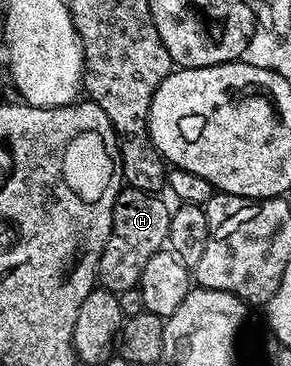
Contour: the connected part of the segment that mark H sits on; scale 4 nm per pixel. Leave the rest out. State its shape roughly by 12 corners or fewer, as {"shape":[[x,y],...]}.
{"shape":[[122,188],[97,264],[124,295],[169,240],[170,206]]}

